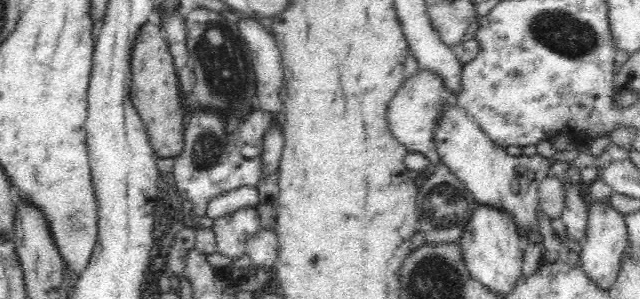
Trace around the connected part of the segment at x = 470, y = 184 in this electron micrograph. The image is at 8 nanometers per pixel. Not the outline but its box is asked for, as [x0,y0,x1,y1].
[433,103,589,243]

